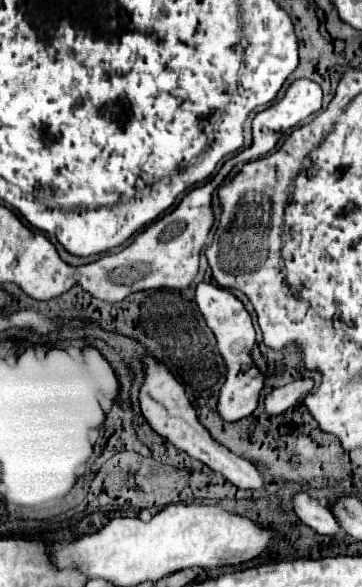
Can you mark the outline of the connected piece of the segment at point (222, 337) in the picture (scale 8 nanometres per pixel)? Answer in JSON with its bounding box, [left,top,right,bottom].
[195,282,265,422]

